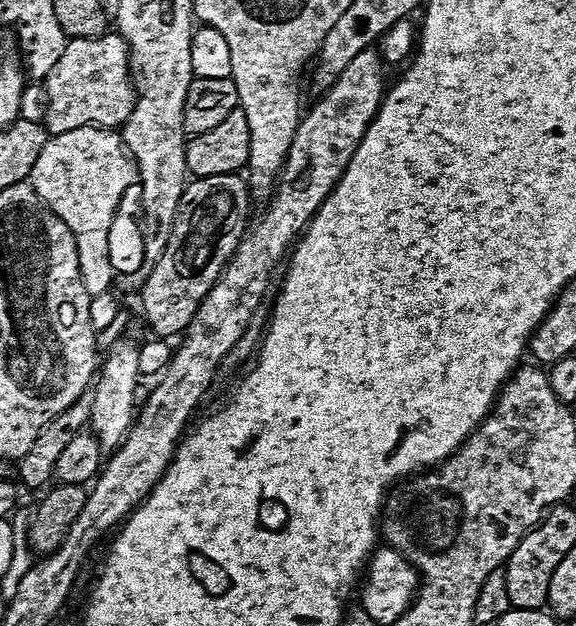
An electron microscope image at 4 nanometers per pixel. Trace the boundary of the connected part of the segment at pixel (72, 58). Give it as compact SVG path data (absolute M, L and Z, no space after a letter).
M111 30L93 38L68 39L61 58L53 65L53 70L42 81L47 91L47 109L41 115L42 123L51 136L65 134L65 130L78 128L110 128L118 129L129 118L135 105L136 90L131 78L131 62L127 51L127 43L118 31Z

